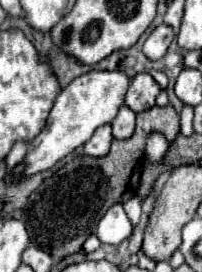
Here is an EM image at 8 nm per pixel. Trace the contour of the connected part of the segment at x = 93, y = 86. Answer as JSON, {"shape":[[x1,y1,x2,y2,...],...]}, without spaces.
{"shape":[[91,70,75,78,69,86,65,86,51,108,45,128,41,130,39,136,35,136,29,142,29,152,23,160,27,164,25,174,33,176,37,172,51,168,69,152,83,146,93,136,95,128,113,122,113,118,117,116,117,110,123,106,123,98,129,88,129,82,131,78,121,70]]}

